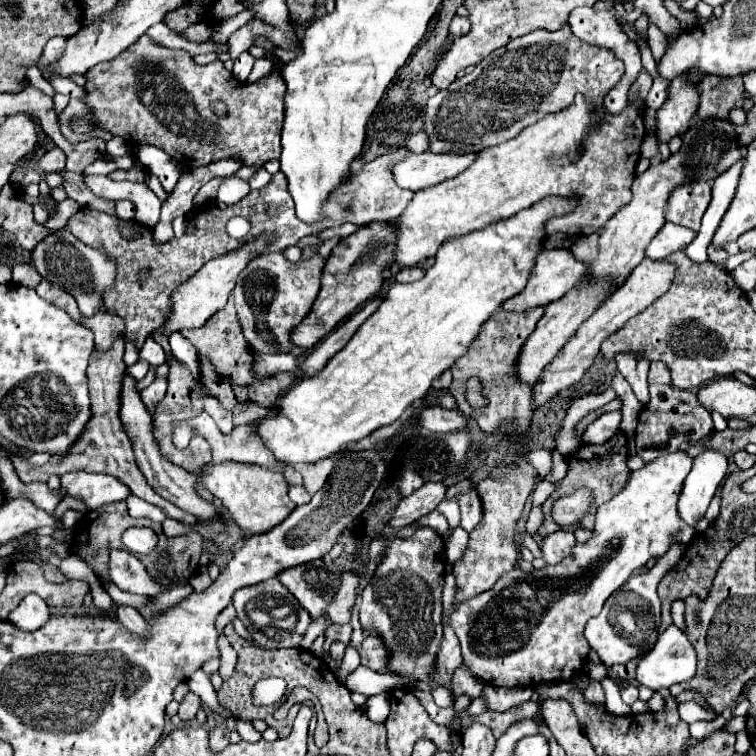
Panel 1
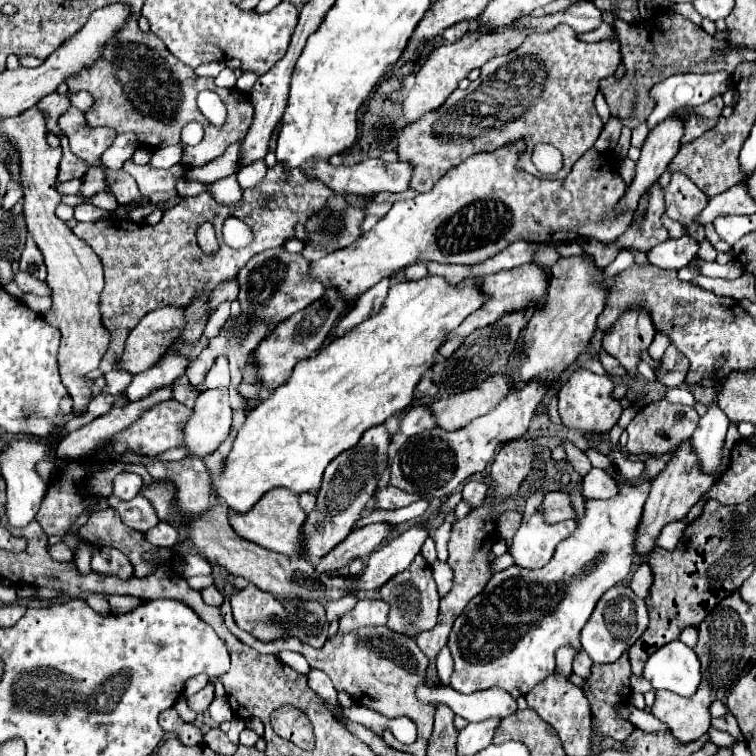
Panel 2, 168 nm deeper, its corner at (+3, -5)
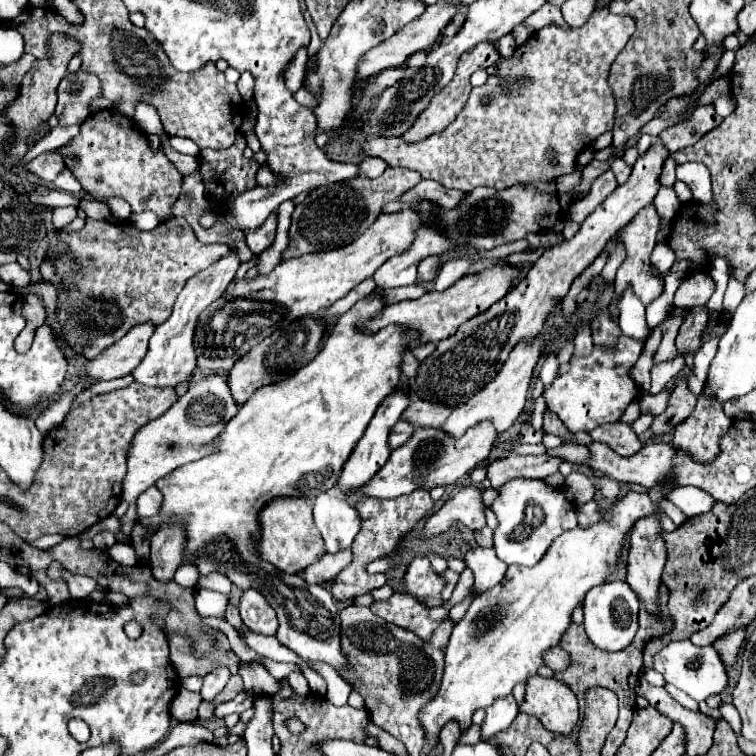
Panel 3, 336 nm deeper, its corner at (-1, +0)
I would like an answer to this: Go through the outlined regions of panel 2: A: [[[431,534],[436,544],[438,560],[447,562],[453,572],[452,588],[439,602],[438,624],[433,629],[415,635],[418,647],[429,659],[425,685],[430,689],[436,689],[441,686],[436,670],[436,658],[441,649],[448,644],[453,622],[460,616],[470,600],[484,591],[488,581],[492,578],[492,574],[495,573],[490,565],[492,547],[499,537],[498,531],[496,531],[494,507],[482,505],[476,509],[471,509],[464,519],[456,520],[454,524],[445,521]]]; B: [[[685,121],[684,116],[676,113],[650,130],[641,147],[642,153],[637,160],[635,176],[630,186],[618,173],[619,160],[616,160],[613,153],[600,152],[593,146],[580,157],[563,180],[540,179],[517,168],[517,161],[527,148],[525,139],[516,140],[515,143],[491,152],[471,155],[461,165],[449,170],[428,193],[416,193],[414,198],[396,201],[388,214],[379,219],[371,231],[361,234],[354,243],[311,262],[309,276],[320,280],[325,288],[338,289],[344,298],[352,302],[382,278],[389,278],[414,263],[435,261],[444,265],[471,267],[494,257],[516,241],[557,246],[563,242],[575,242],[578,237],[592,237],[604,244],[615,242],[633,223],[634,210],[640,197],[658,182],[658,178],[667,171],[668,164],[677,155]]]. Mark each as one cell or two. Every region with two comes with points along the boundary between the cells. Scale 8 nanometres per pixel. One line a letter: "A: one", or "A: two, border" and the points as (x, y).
A: two, border (453, 524), (446, 541), (447, 561)
B: two, border (628, 185), (623, 197), (616, 206), (619, 209), (630, 208), (633, 211)

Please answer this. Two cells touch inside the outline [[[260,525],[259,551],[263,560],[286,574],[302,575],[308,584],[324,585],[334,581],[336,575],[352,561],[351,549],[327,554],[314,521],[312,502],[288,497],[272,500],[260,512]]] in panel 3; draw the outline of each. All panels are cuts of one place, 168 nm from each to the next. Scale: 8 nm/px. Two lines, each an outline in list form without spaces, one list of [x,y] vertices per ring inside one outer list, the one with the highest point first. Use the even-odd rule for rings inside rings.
[[[288,497],[272,500],[260,512],[260,525],[260,556],[286,574],[302,575],[305,568],[327,554],[321,532],[314,521],[312,502]]]
[[[344,549],[334,554],[326,554],[314,564],[305,568],[302,573],[304,581],[308,584],[324,585],[334,581],[334,578],[343,568],[349,566],[352,561],[351,549]]]

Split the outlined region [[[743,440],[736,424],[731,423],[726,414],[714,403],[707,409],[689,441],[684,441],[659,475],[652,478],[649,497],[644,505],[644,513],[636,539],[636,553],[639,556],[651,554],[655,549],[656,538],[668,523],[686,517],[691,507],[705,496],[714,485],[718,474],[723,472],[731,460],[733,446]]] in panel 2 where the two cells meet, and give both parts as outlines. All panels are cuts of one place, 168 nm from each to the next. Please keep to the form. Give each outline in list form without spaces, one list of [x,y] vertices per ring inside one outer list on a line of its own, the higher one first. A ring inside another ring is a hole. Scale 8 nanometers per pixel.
[[[716,403],[701,417],[690,439],[690,446],[702,473],[714,474],[720,468],[730,424],[731,421]]]
[[[731,423],[726,434],[726,441],[723,450],[723,458],[721,458],[720,468],[714,474],[702,473],[697,463],[696,455],[691,451],[690,440],[684,441],[678,450],[673,452],[672,457],[659,475],[652,478],[652,486],[649,489],[649,497],[644,505],[644,513],[641,517],[641,523],[636,539],[636,553],[639,556],[651,554],[655,549],[656,538],[660,535],[662,528],[668,523],[681,520],[686,517],[691,507],[695,505],[705,496],[708,490],[714,485],[714,480],[718,474],[723,472],[725,467],[731,460],[733,446],[738,440],[743,440],[736,424]]]

